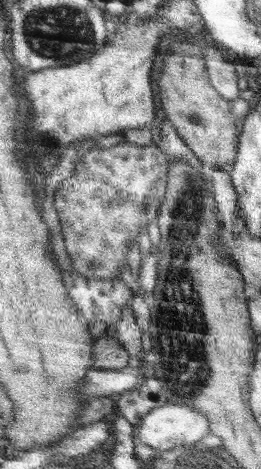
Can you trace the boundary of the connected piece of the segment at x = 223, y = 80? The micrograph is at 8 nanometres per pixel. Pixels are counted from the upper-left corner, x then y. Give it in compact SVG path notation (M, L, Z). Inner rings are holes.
M206 44L204 57L207 58L207 68L208 73L211 74L211 81L215 84L218 92L231 102L240 98L238 94L241 89L238 88L236 82L235 68L223 58L223 53L214 44Z

